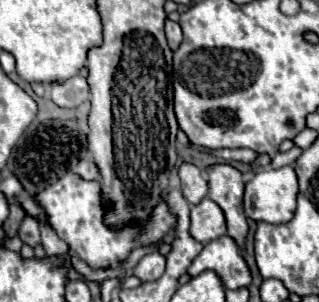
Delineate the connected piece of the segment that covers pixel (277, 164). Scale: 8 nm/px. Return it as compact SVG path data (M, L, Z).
M294 146L289 151L278 152L270 161L273 168L277 169L286 165L292 165L302 154L303 150Z

